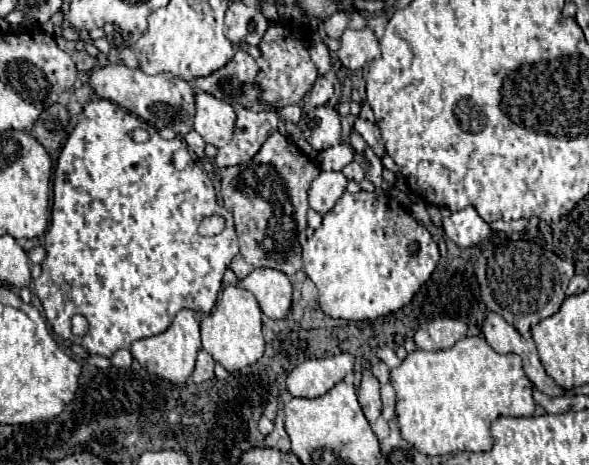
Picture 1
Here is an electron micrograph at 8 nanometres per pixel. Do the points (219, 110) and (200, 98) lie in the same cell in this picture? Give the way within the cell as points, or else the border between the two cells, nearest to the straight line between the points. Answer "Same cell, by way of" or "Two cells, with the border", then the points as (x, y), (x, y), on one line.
Same cell, by way of (210, 103)

